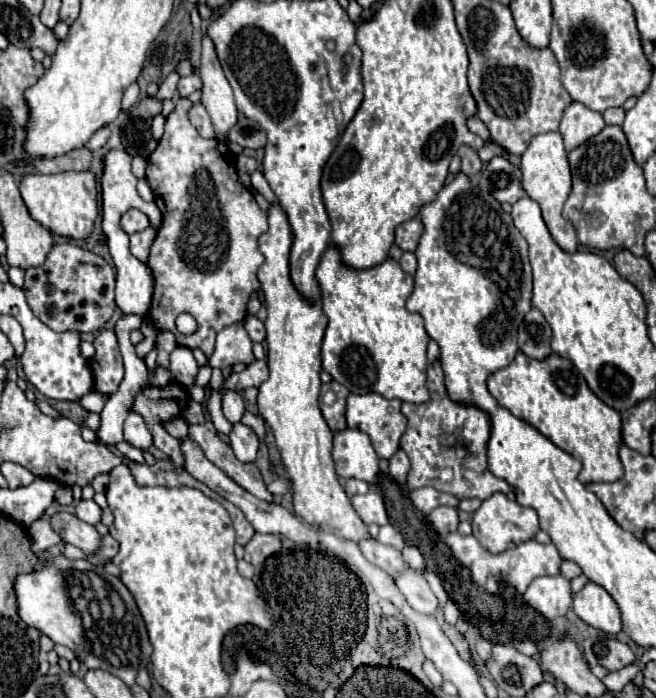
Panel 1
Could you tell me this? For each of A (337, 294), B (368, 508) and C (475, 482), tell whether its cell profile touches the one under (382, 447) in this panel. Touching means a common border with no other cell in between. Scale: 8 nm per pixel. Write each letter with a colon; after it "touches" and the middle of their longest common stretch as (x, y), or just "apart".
A: touches (379, 394)
B: apart
C: touches (406, 423)

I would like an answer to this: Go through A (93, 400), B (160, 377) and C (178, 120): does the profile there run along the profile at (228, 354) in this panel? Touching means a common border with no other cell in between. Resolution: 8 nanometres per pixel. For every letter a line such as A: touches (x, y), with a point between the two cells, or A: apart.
A: apart
B: apart
C: touches (219, 332)

